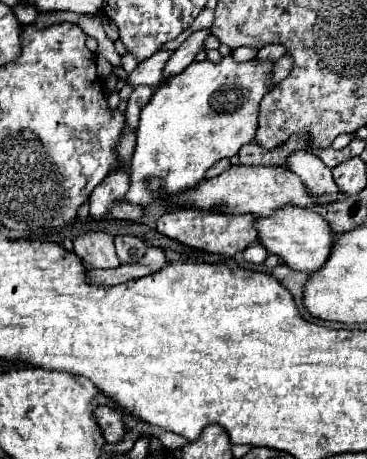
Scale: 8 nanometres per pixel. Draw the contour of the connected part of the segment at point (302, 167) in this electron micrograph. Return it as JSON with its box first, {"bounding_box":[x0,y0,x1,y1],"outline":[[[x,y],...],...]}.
{"bounding_box":[286,151,340,201],"outline":[[[292,151],[286,157],[286,167],[292,173],[296,173],[314,191],[314,195],[330,193],[330,201],[338,199],[340,191],[332,179],[332,171],[316,155],[312,155],[308,151]]]}

